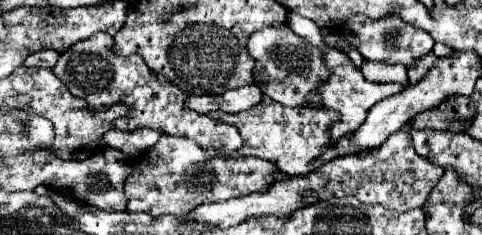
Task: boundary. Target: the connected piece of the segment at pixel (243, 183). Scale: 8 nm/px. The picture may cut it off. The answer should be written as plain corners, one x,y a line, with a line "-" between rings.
163,135
147,157
135,157
133,175
127,179
125,195
129,199
127,211
145,211
151,215
185,215
201,203
225,201
239,195
269,191
279,173
277,165
263,159
233,159
209,157
195,141
185,137

